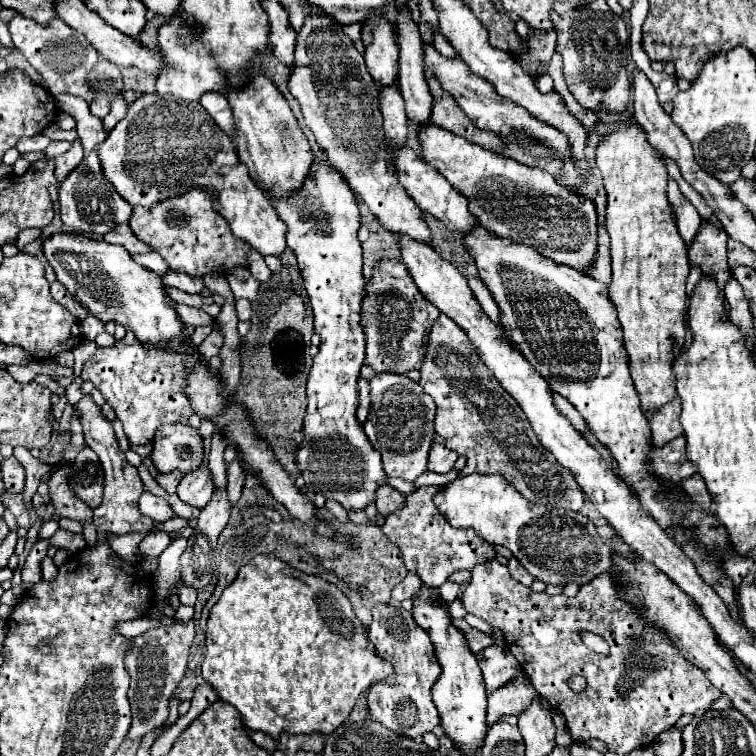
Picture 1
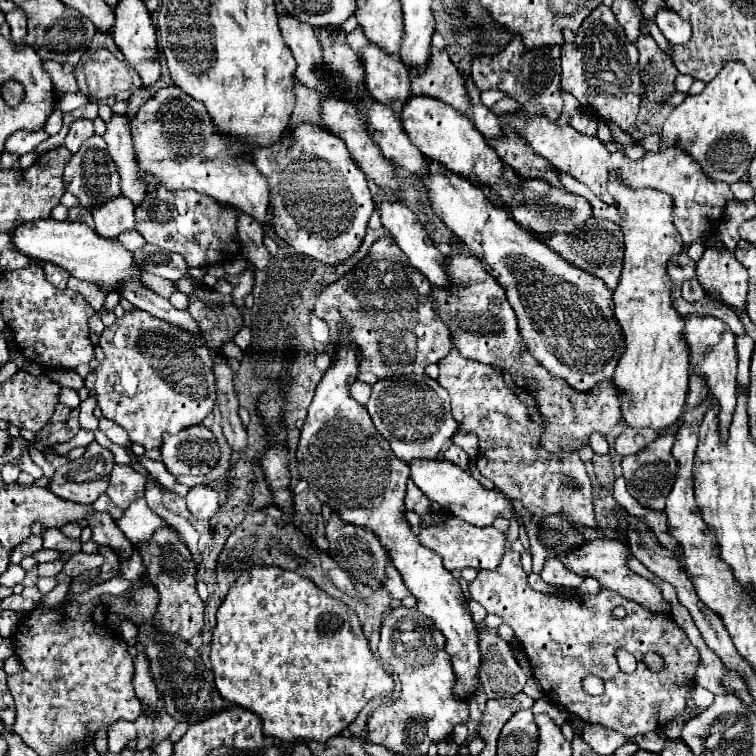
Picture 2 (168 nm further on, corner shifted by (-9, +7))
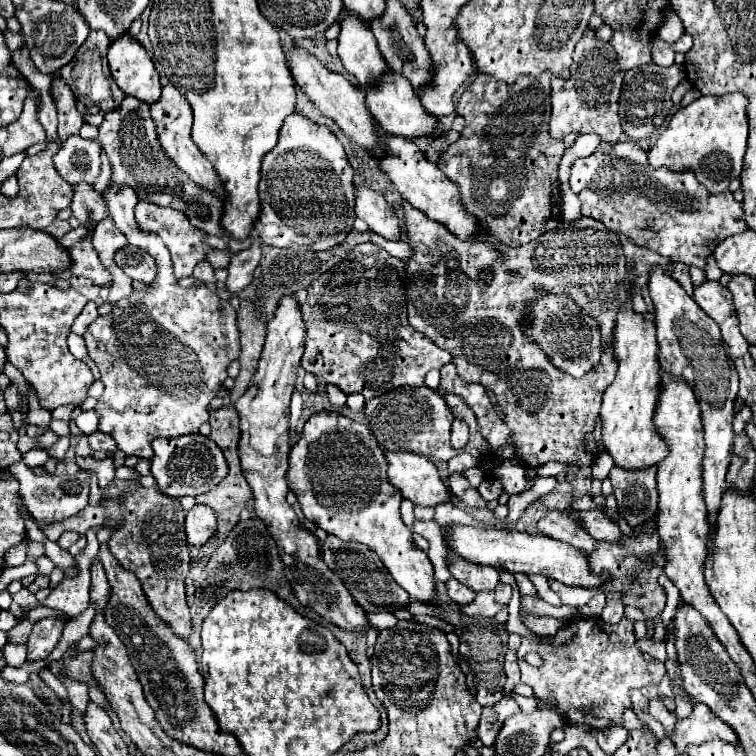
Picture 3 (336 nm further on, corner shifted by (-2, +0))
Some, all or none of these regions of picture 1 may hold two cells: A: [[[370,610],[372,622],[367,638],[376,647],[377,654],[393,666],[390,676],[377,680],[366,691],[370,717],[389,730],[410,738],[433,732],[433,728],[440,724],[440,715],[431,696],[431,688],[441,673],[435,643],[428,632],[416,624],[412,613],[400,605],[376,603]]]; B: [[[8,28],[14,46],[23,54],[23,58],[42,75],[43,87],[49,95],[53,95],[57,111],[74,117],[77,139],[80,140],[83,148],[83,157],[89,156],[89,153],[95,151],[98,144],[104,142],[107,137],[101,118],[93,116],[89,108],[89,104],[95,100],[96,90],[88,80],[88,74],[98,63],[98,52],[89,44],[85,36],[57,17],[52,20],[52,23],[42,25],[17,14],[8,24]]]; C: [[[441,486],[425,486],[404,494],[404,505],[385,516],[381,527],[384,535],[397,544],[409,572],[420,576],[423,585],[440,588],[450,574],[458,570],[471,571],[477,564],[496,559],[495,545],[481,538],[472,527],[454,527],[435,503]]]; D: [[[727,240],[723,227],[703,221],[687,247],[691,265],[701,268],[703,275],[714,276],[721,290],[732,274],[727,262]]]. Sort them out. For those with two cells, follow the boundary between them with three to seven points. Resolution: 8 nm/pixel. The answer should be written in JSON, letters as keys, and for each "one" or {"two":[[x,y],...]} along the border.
{"A":"one","B":{"two":[[53,95],[60,92],[69,93],[82,98],[88,104]]},"C":"one","D":"one"}

